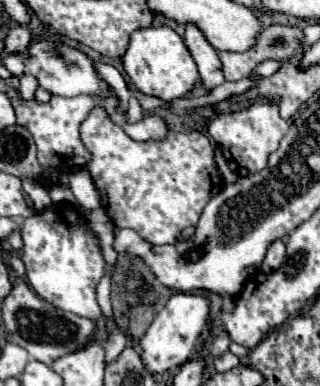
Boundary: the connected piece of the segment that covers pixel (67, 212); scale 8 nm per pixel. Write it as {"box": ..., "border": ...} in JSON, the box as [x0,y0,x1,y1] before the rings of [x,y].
{"box":[23,205,105,319],"border":[[[53,205],[45,213],[35,213],[23,221],[23,263],[27,267],[27,281],[37,295],[63,311],[79,317],[99,319],[101,309],[95,299],[95,285],[103,277],[105,261],[99,253],[97,239],[87,233],[85,221],[71,205]]]}

